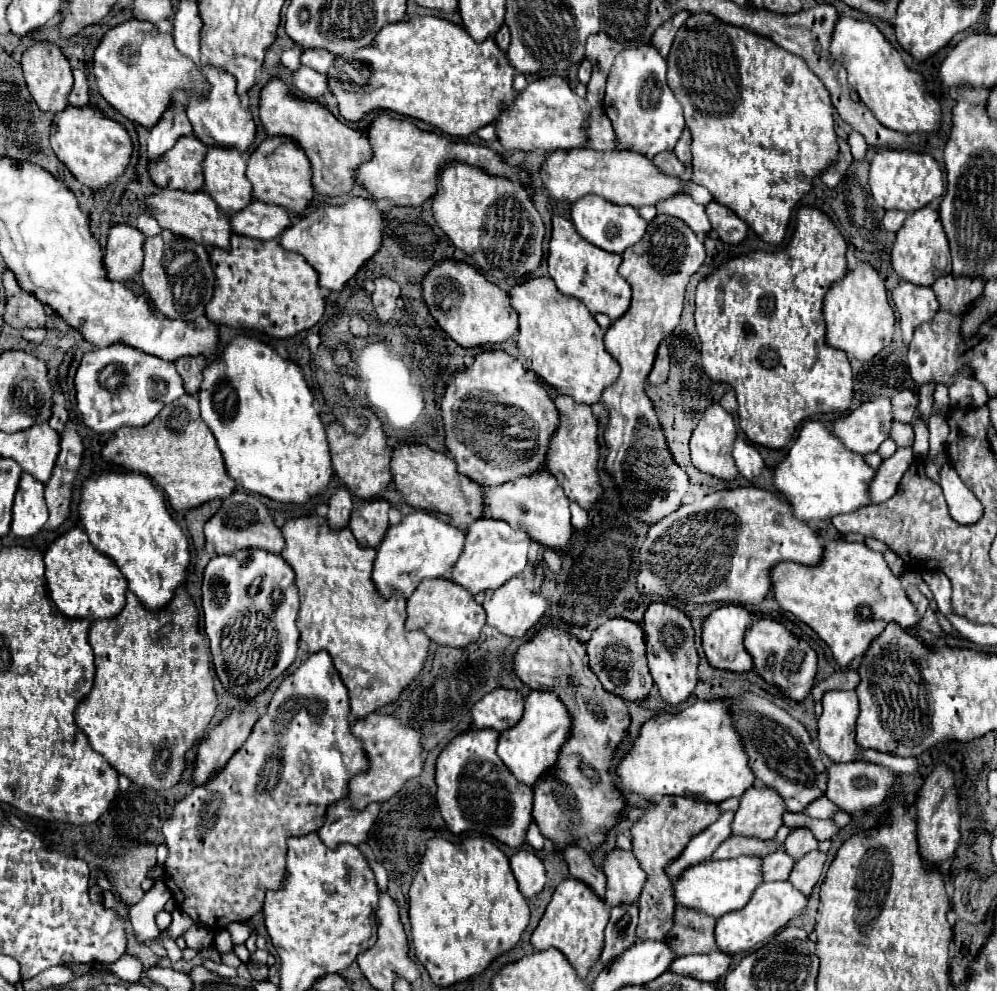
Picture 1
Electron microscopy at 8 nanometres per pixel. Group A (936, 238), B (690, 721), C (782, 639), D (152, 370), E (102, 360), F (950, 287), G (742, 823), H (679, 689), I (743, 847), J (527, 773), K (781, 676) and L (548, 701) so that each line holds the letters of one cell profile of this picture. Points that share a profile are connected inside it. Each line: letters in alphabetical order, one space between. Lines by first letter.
A
B
C K
D E
F
G
H
I
J L

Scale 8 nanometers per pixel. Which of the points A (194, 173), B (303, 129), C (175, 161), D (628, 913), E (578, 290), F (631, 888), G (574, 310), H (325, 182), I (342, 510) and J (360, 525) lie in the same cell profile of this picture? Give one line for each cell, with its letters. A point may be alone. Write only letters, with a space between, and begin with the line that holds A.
A C
B H
D
E
F
G
I
J

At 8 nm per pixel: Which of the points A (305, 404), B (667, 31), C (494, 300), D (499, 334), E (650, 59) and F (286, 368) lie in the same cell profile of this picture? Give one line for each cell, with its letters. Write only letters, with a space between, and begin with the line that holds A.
A F
B
C D
E

